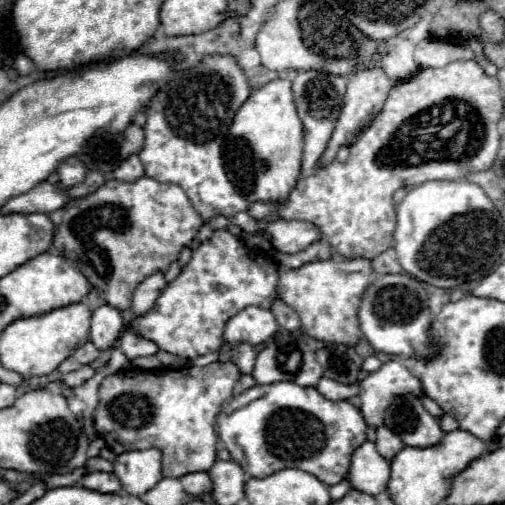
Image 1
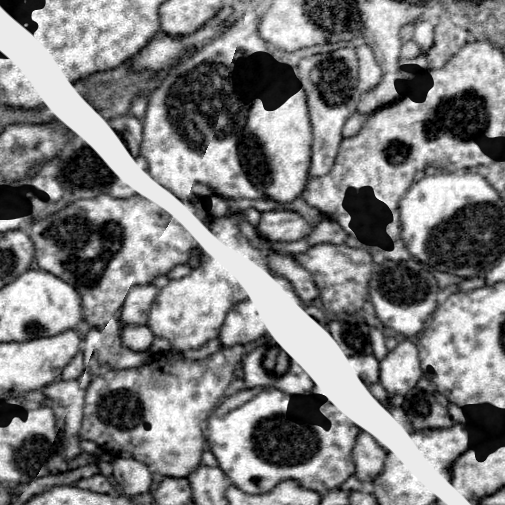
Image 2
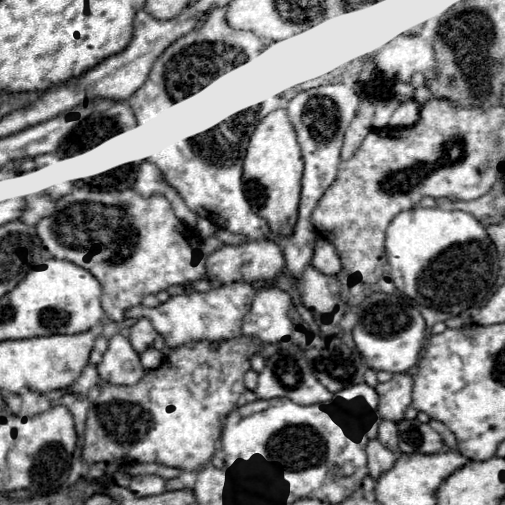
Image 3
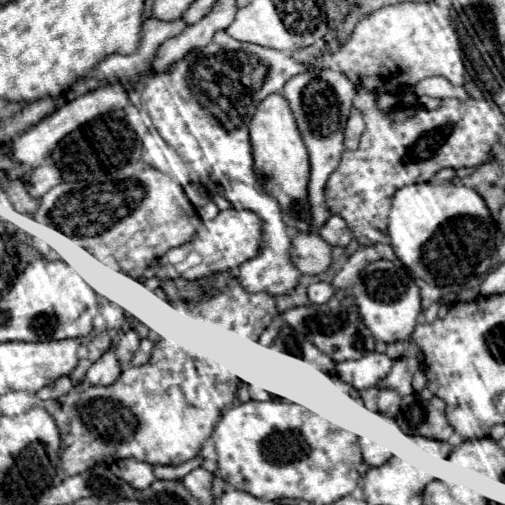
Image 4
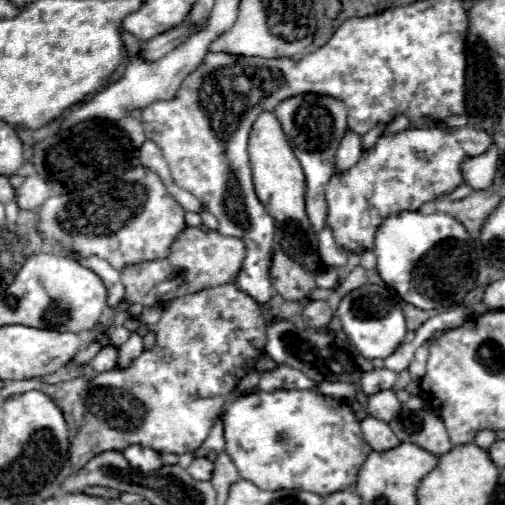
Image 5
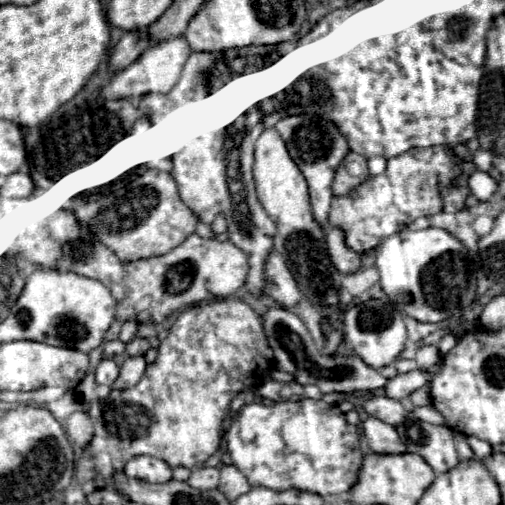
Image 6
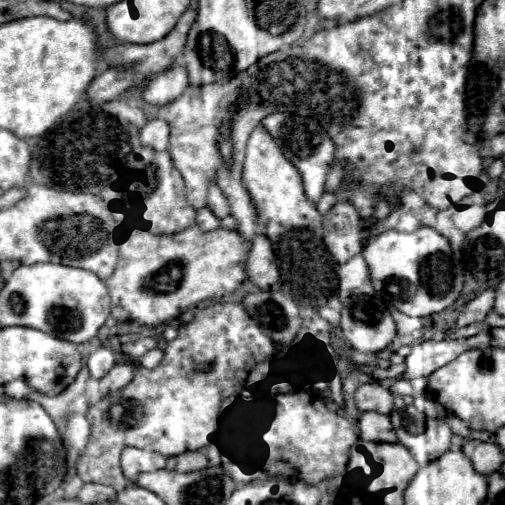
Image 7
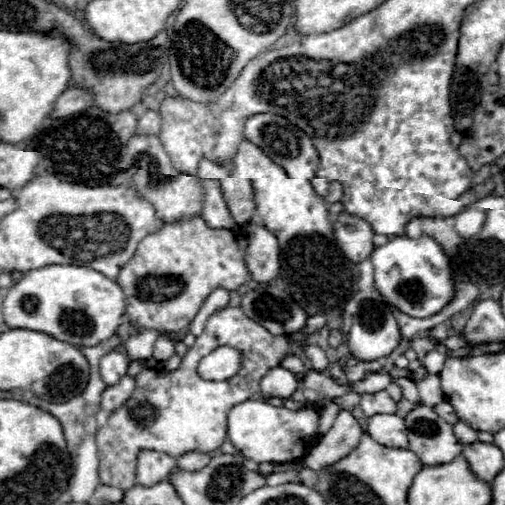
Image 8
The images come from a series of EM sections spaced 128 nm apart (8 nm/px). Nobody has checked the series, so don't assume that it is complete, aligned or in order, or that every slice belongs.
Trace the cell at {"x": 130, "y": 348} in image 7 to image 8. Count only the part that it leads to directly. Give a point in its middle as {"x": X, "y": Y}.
{"x": 164, "y": 349}

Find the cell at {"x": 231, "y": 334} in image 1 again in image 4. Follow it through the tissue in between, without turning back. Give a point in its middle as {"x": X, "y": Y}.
{"x": 203, "y": 106}

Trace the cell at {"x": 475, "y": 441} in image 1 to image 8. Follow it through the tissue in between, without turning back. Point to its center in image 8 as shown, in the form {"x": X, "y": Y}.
{"x": 370, "y": 488}

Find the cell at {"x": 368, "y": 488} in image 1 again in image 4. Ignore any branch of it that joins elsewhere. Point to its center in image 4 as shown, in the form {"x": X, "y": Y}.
{"x": 377, "y": 451}

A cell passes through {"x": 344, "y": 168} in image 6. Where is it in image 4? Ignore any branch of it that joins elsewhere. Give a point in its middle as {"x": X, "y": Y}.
{"x": 355, "y": 128}

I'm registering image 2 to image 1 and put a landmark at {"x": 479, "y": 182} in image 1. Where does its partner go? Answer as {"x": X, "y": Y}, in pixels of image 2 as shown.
{"x": 491, "y": 167}

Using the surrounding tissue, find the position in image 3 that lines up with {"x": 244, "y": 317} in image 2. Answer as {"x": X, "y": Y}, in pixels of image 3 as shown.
{"x": 257, "y": 331}

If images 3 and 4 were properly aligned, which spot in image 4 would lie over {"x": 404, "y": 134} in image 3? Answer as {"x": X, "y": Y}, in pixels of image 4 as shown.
{"x": 407, "y": 109}

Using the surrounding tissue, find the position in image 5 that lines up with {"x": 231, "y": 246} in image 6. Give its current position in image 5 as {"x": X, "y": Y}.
{"x": 226, "y": 239}

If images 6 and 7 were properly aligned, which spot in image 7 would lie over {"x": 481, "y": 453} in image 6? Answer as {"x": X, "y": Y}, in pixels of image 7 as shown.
{"x": 472, "y": 439}

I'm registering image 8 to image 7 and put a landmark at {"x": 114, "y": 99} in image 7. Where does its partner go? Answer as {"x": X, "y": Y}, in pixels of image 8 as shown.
{"x": 104, "y": 98}

